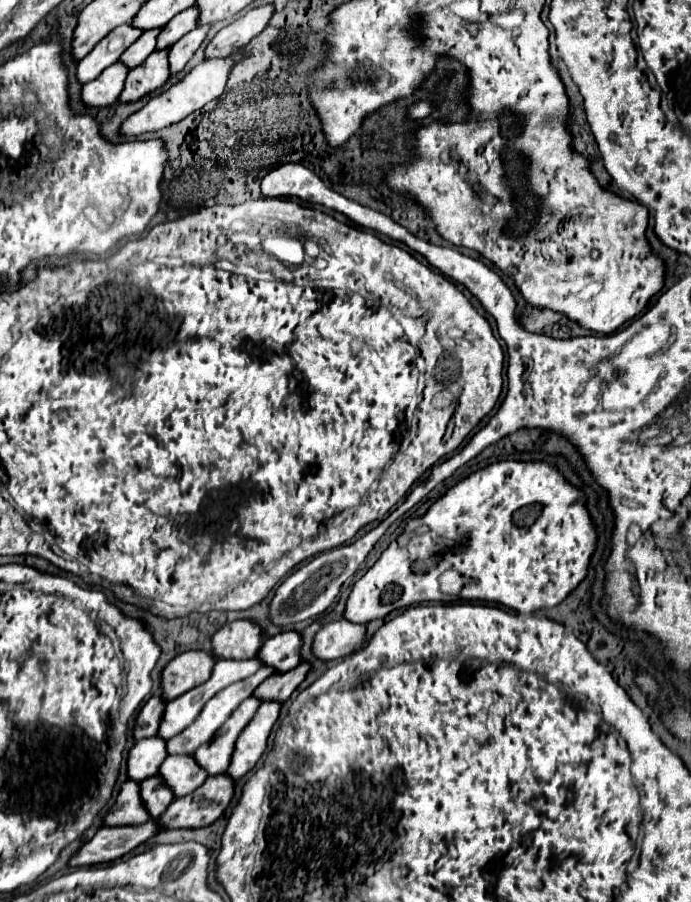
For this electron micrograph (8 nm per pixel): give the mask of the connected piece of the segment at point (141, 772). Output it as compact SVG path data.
M149 737L135 743L135 747L129 751L129 777L135 781L143 781L145 777L151 777L159 771L161 761L165 761L165 743L161 737Z

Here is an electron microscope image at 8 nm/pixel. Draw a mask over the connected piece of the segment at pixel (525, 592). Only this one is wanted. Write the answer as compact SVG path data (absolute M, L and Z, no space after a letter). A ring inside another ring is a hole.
M497 461L453 485L427 509L425 515L411 519L405 525L403 533L381 553L379 561L355 583L343 617L361 623L383 619L395 609L419 603L451 603L455 597L439 589L439 575L447 569L457 569L467 579L467 585L457 599L493 601L517 613L529 615L533 611L563 603L569 593L587 577L595 549L597 527L587 511L587 497L579 487L565 479L557 465L549 461ZM455 543L461 547L459 555L445 555L439 563L427 567L427 573L423 573L423 569L419 571L419 565L427 563L433 553L453 549Z

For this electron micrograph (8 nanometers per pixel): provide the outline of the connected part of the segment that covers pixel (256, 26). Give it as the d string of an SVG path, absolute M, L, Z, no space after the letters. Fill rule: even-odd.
M261 5L247 11L243 17L235 19L227 27L223 27L207 45L205 49L207 59L227 57L233 49L241 49L243 45L247 45L255 35L259 35L265 29L269 17L273 17L273 5Z

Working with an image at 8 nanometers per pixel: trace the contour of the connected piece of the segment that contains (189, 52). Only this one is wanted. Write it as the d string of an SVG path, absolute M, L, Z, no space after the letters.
M203 25L203 27L195 27L193 31L189 31L187 35L183 35L169 53L169 65L171 65L171 73L177 73L185 67L185 63L195 55L195 51L201 47L201 43L205 41L207 33L209 33L211 25Z

